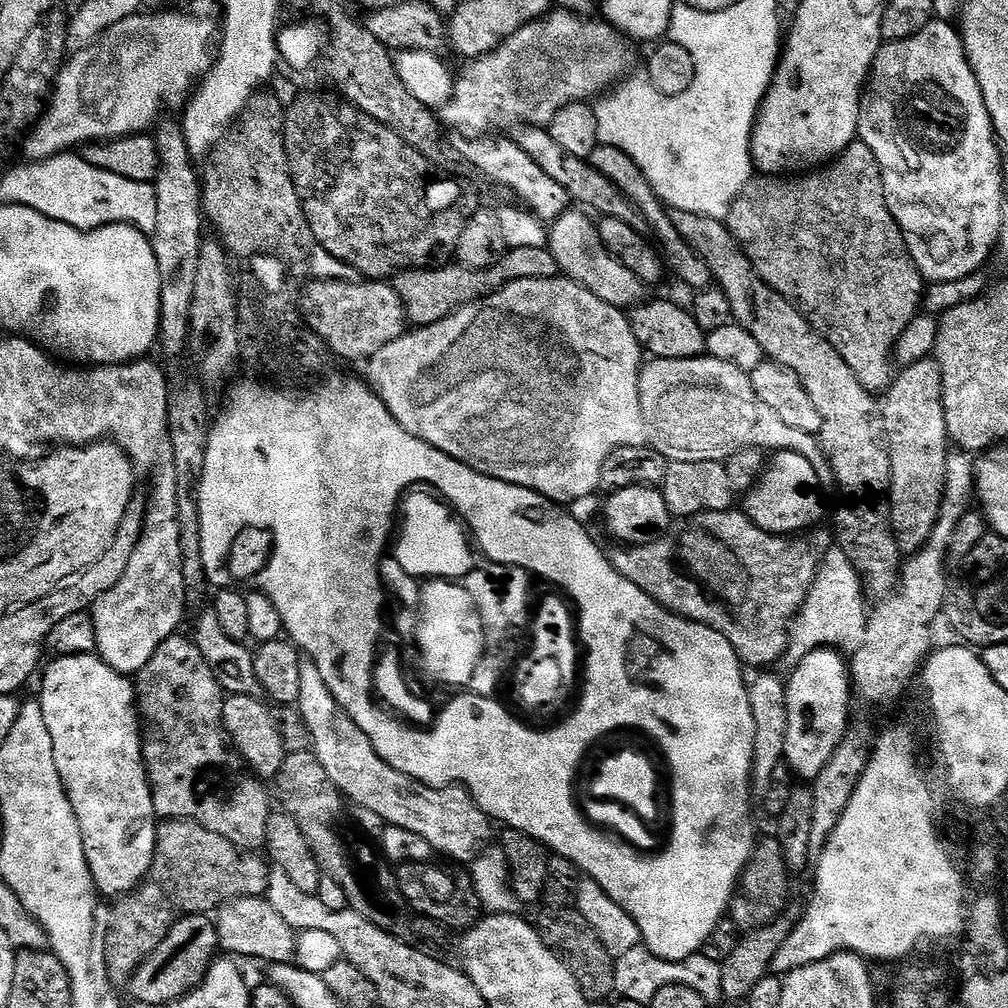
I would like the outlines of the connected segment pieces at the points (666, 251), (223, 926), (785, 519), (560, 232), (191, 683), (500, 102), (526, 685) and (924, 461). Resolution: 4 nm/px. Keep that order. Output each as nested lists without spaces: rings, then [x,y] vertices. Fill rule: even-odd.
[[[600,143],[594,150],[594,154],[590,158],[590,163],[594,170],[600,171],[610,182],[616,184],[618,190],[620,190],[632,204],[635,204],[636,209],[644,215],[651,235],[655,237],[659,247],[662,249],[662,256],[666,261],[667,267],[671,269],[671,271],[673,268],[673,270],[680,275],[681,282],[689,284],[690,287],[694,288],[693,290],[703,289],[706,284],[704,283],[704,276],[706,280],[704,259],[702,259],[701,256],[697,256],[696,253],[684,243],[682,234],[680,234],[678,230],[674,230],[674,222],[672,221],[669,209],[666,207],[664,201],[658,198],[658,194],[650,186],[650,182],[646,182],[646,174],[642,174],[642,170],[638,170],[638,162],[634,162],[634,158],[630,158],[630,154],[622,154],[622,150]]]
[[[239,896],[237,900],[226,900],[216,909],[214,923],[219,947],[233,957],[249,956],[268,964],[291,964],[295,959],[297,929],[292,928],[266,898]]]
[[[778,452],[767,461],[764,473],[743,497],[742,511],[759,528],[777,534],[800,534],[820,516],[821,482],[814,466],[797,452]]]
[[[569,210],[563,212],[557,220],[551,221],[548,234],[547,249],[556,260],[557,269],[567,279],[573,280],[578,286],[590,290],[594,298],[602,298],[610,306],[621,310],[631,310],[649,295],[649,285],[644,284],[622,262],[618,262],[608,253],[600,237],[597,221],[591,220],[584,210]]]
[[[183,634],[162,642],[154,658],[150,658],[150,662],[146,662],[144,669],[135,677],[134,687],[142,725],[144,767],[152,785],[157,817],[193,820],[206,826],[206,830],[214,830],[214,834],[222,834],[222,838],[234,842],[234,846],[263,849],[266,822],[270,815],[270,792],[260,785],[263,783],[255,775],[246,771],[244,761],[230,747],[220,719],[226,693],[218,686],[206,658],[202,658],[196,645]]]
[[[565,10],[549,11],[548,15],[542,19],[522,26],[522,30],[518,30],[510,38],[503,40],[494,51],[487,52],[484,56],[475,57],[471,62],[465,63],[468,65],[461,70],[460,76],[458,72],[458,75],[455,77],[451,98],[449,98],[449,101],[446,102],[443,108],[439,109],[439,119],[443,121],[447,127],[449,124],[450,127],[456,128],[452,130],[463,130],[468,134],[500,134],[505,130],[512,130],[517,126],[546,126],[552,121],[554,114],[558,114],[558,110],[562,110],[562,106],[570,106],[575,100],[591,101],[593,98],[599,97],[605,90],[611,89],[613,86],[619,84],[621,80],[625,79],[626,73],[628,72],[626,70],[632,64],[633,41],[629,40],[624,33],[617,30],[613,24],[608,23],[608,21],[603,18],[597,18],[597,20],[584,19],[588,18],[575,12]]]
[[[360,379],[360,380],[332,380],[332,381],[330,381],[330,382],[329,382],[329,384],[324,384],[324,385],[322,385],[322,386],[321,386],[321,388],[312,388],[312,389],[310,389],[310,390],[309,390],[309,392],[287,392],[287,390],[286,390],[286,389],[284,389],[284,388],[271,388],[271,386],[270,386],[270,385],[268,385],[268,384],[259,384],[259,382],[258,382],[258,381],[256,381],[256,380],[240,380],[240,381],[238,381],[238,382],[237,382],[237,384],[236,384],[236,385],[234,385],[234,386],[233,386],[233,388],[232,388],[232,393],[230,393],[230,394],[229,394],[229,396],[228,396],[228,409],[226,409],[226,410],[225,410],[225,412],[224,412],[224,413],[222,413],[222,414],[221,414],[221,416],[220,416],[220,417],[218,417],[218,418],[217,418],[217,420],[216,420],[216,417],[215,417],[215,420],[214,420],[214,423],[213,423],[213,424],[212,424],[212,425],[211,425],[211,427],[209,427],[209,429],[208,429],[208,444],[207,444],[207,446],[206,446],[206,452],[205,452],[205,454],[204,454],[204,469],[203,469],[203,470],[202,470],[202,471],[201,471],[201,472],[200,472],[200,483],[199,483],[199,485],[198,485],[198,487],[197,487],[197,490],[196,490],[196,504],[197,504],[197,506],[199,506],[199,508],[200,508],[200,545],[201,545],[201,546],[202,546],[202,566],[203,566],[203,567],[204,567],[204,574],[205,574],[205,577],[206,577],[206,580],[207,580],[207,583],[208,583],[208,584],[209,584],[209,585],[211,585],[211,587],[212,587],[212,584],[213,584],[213,586],[214,586],[214,587],[213,587],[213,589],[216,589],[216,590],[219,590],[219,589],[221,589],[221,588],[236,588],[236,587],[237,587],[237,586],[244,586],[244,585],[240,585],[240,584],[249,584],[249,585],[248,585],[248,586],[247,586],[247,587],[248,587],[248,588],[249,588],[249,589],[252,589],[252,590],[255,590],[255,591],[257,591],[257,592],[265,592],[265,593],[266,593],[266,595],[267,595],[267,596],[268,596],[268,597],[269,597],[269,598],[270,598],[270,602],[274,602],[274,606],[278,606],[278,614],[282,614],[282,622],[283,622],[283,623],[284,623],[284,632],[285,632],[285,633],[286,633],[286,636],[287,636],[287,639],[288,639],[288,640],[289,640],[289,641],[291,641],[291,642],[292,642],[292,644],[294,644],[294,645],[295,645],[295,646],[296,646],[296,648],[298,648],[298,649],[299,649],[299,651],[300,651],[300,652],[301,652],[301,653],[303,653],[303,655],[304,655],[304,656],[305,656],[305,657],[307,657],[307,659],[308,659],[308,660],[309,660],[309,661],[310,661],[310,662],[311,662],[311,664],[313,664],[313,665],[314,665],[314,666],[318,666],[318,674],[320,674],[320,675],[321,675],[321,676],[322,676],[322,682],[326,682],[326,686],[327,686],[327,687],[328,687],[328,689],[329,689],[329,690],[330,690],[330,694],[334,694],[334,698],[335,698],[335,699],[336,699],[336,701],[337,701],[337,702],[338,702],[338,706],[342,706],[342,710],[343,710],[343,711],[344,711],[344,712],[345,712],[345,710],[347,710],[347,708],[350,708],[350,706],[352,706],[352,704],[354,704],[354,700],[356,700],[356,698],[360,698],[360,700],[364,700],[364,680],[366,680],[366,678],[368,678],[368,660],[372,660],[372,640],[376,640],[376,616],[380,616],[380,588],[376,588],[376,572],[375,572],[375,571],[374,571],[374,569],[376,569],[376,552],[380,552],[380,544],[384,544],[384,532],[388,532],[388,512],[392,512],[392,500],[394,500],[394,514],[396,514],[396,516],[394,516],[394,518],[398,518],[398,520],[396,520],[396,522],[402,522],[402,526],[406,526],[406,498],[400,498],[400,496],[398,496],[398,500],[396,500],[396,492],[400,492],[400,488],[404,488],[404,484],[408,484],[408,480],[432,480],[432,484],[440,484],[440,488],[444,488],[444,492],[448,492],[448,494],[449,494],[449,495],[448,495],[448,500],[450,500],[450,504],[453,504],[453,505],[452,505],[452,510],[454,510],[454,507],[456,507],[456,508],[457,508],[457,509],[459,509],[459,510],[460,510],[460,511],[462,511],[462,512],[464,512],[464,515],[465,515],[465,516],[466,516],[466,517],[467,517],[467,518],[468,518],[468,519],[470,519],[470,520],[464,520],[464,522],[470,522],[470,523],[469,523],[469,524],[466,524],[466,526],[470,526],[470,528],[472,528],[472,527],[474,527],[474,526],[475,526],[475,525],[476,525],[476,527],[477,527],[477,535],[476,535],[476,545],[475,545],[475,547],[476,547],[476,548],[477,548],[477,549],[479,549],[479,551],[481,551],[481,552],[483,552],[483,553],[484,553],[484,555],[485,555],[485,556],[487,556],[487,557],[488,557],[488,559],[489,559],[489,560],[491,560],[491,561],[497,561],[497,562],[503,562],[503,563],[504,563],[504,564],[506,564],[506,566],[505,566],[505,567],[504,567],[504,568],[503,568],[503,569],[502,569],[502,570],[496,570],[496,576],[504,576],[504,586],[500,586],[500,582],[496,582],[496,584],[494,584],[494,594],[490,594],[490,592],[488,592],[488,590],[490,590],[490,586],[486,586],[486,594],[488,594],[488,598],[490,598],[490,600],[492,600],[492,604],[490,604],[490,606],[492,606],[492,608],[486,608],[486,610],[490,610],[490,612],[502,612],[502,628],[500,628],[500,630],[480,630],[480,632],[482,632],[482,652],[480,652],[480,656],[478,656],[478,660],[476,660],[476,664],[482,664],[482,666],[478,666],[478,668],[482,668],[482,670],[488,670],[488,674],[490,674],[490,676],[488,676],[488,680],[482,680],[482,684],[480,684],[480,686],[476,686],[476,688],[478,688],[478,690],[480,690],[480,692],[466,692],[466,694],[464,694],[464,696],[456,696],[456,697],[455,697],[455,698],[453,698],[453,699],[452,699],[452,700],[451,700],[451,702],[449,702],[449,705],[448,705],[448,706],[446,706],[446,707],[445,707],[445,708],[444,708],[444,709],[443,709],[443,712],[442,712],[442,718],[441,718],[441,719],[440,719],[440,728],[436,728],[436,729],[435,729],[435,730],[429,730],[429,731],[423,731],[423,730],[415,730],[415,731],[407,731],[407,730],[405,730],[405,729],[403,729],[403,728],[401,728],[401,726],[399,726],[399,725],[396,725],[396,724],[392,724],[392,721],[387,721],[387,716],[386,716],[386,715],[383,715],[383,714],[382,714],[382,711],[379,711],[379,712],[376,712],[376,714],[374,714],[374,712],[370,712],[370,718],[368,718],[368,720],[366,720],[366,722],[368,722],[368,724],[366,724],[366,726],[364,726],[364,728],[363,728],[363,730],[362,730],[362,734],[366,734],[366,738],[368,738],[368,739],[369,739],[369,740],[370,740],[370,742],[371,742],[371,743],[372,743],[372,745],[373,745],[373,746],[374,746],[374,750],[375,750],[375,751],[376,751],[376,753],[377,753],[377,754],[378,754],[378,755],[379,755],[379,756],[380,756],[380,757],[382,757],[382,758],[383,758],[383,760],[384,760],[384,761],[385,761],[385,762],[386,762],[386,763],[387,763],[387,764],[389,764],[389,765],[390,765],[390,766],[394,766],[394,770],[398,770],[398,771],[399,771],[399,772],[401,772],[401,773],[402,773],[402,774],[406,774],[406,775],[407,775],[407,776],[409,776],[409,778],[411,778],[411,780],[421,780],[421,781],[422,781],[422,782],[423,782],[423,784],[429,784],[429,785],[430,785],[430,786],[431,786],[431,787],[432,787],[432,788],[447,788],[447,787],[449,787],[449,786],[452,786],[452,785],[456,785],[456,786],[463,786],[463,787],[465,787],[465,788],[467,788],[467,789],[468,789],[468,792],[469,792],[469,793],[470,793],[470,794],[471,794],[471,795],[472,795],[472,797],[474,797],[474,798],[475,798],[475,799],[476,799],[476,805],[477,805],[477,806],[479,806],[479,807],[480,807],[480,809],[482,809],[482,810],[483,810],[483,812],[485,812],[485,814],[486,814],[486,815],[487,815],[487,816],[488,816],[488,817],[489,817],[489,818],[491,818],[491,819],[492,819],[492,820],[493,820],[493,821],[496,821],[496,820],[501,820],[501,822],[502,822],[502,823],[501,823],[501,825],[503,825],[503,827],[504,827],[504,828],[513,828],[513,829],[514,829],[514,830],[518,830],[518,831],[519,831],[519,832],[525,832],[525,833],[526,833],[526,835],[528,835],[528,836],[529,836],[529,837],[530,837],[530,838],[534,838],[534,839],[535,839],[535,840],[536,840],[536,841],[537,841],[537,842],[539,842],[539,843],[540,843],[540,844],[543,844],[543,845],[544,845],[544,847],[545,847],[545,848],[547,848],[547,849],[549,849],[549,850],[551,850],[551,851],[552,851],[552,852],[553,852],[553,853],[555,853],[555,855],[557,855],[557,856],[560,856],[560,857],[562,857],[562,859],[563,859],[563,860],[568,860],[568,861],[570,861],[570,862],[571,862],[571,864],[574,864],[574,865],[576,865],[576,867],[577,867],[577,869],[579,869],[579,871],[580,871],[580,872],[581,872],[581,873],[583,873],[583,875],[584,875],[584,876],[585,876],[585,877],[587,877],[587,879],[589,879],[589,880],[593,880],[593,881],[594,881],[594,882],[598,882],[598,886],[602,886],[602,890],[606,890],[606,894],[610,894],[610,898],[614,898],[614,902],[618,902],[618,906],[622,906],[622,910],[626,910],[626,914],[630,914],[630,918],[634,918],[634,922],[638,922],[638,930],[639,930],[639,931],[640,931],[640,939],[641,939],[641,941],[642,941],[642,944],[643,944],[643,947],[645,947],[645,948],[649,948],[649,950],[650,950],[650,951],[652,951],[652,952],[653,952],[653,953],[654,953],[654,954],[655,954],[655,955],[656,955],[656,956],[657,956],[657,957],[658,957],[658,958],[662,958],[662,959],[663,959],[663,960],[685,960],[685,959],[686,959],[686,958],[690,958],[690,957],[691,957],[691,956],[694,956],[694,955],[697,955],[697,953],[699,953],[699,952],[700,952],[700,951],[701,951],[701,949],[703,949],[703,947],[704,947],[704,943],[705,943],[705,942],[706,942],[706,938],[710,938],[710,934],[711,934],[711,933],[712,933],[712,931],[713,931],[713,930],[714,930],[714,926],[718,926],[718,922],[719,922],[719,921],[720,921],[720,920],[722,920],[722,919],[725,919],[725,916],[726,916],[726,913],[727,913],[727,912],[728,912],[728,911],[729,911],[729,908],[730,908],[730,905],[731,905],[731,903],[732,903],[732,898],[733,898],[733,896],[735,896],[735,895],[737,895],[737,892],[738,892],[738,885],[739,885],[739,882],[740,882],[740,876],[741,876],[741,874],[743,874],[743,872],[744,872],[744,867],[746,867],[746,865],[747,865],[747,864],[748,864],[748,863],[749,863],[749,862],[750,862],[750,858],[751,858],[751,857],[752,857],[752,852],[753,852],[753,850],[755,850],[755,848],[756,848],[756,841],[757,841],[757,839],[758,839],[758,833],[756,833],[756,824],[755,824],[755,822],[754,822],[754,821],[752,821],[752,799],[754,799],[754,793],[753,793],[753,791],[752,791],[752,763],[753,763],[753,762],[754,762],[754,758],[755,758],[755,757],[756,757],[756,727],[755,727],[755,726],[754,726],[754,714],[753,714],[753,713],[752,713],[752,710],[751,710],[751,708],[750,708],[750,698],[749,698],[749,697],[748,697],[748,684],[747,684],[747,683],[746,683],[746,676],[745,676],[745,680],[744,680],[744,672],[743,672],[743,670],[744,670],[744,671],[745,671],[745,669],[744,669],[744,668],[743,668],[743,667],[742,667],[742,661],[741,661],[741,659],[740,659],[740,655],[738,655],[738,653],[737,653],[737,652],[736,652],[736,651],[735,651],[735,650],[734,650],[734,646],[730,646],[730,642],[729,642],[729,641],[728,641],[728,639],[726,639],[726,638],[725,638],[725,637],[724,637],[724,636],[723,636],[723,635],[722,635],[722,634],[718,634],[718,630],[710,630],[710,626],[706,626],[706,625],[705,625],[705,624],[699,624],[699,623],[698,623],[698,622],[694,622],[694,621],[693,621],[693,620],[687,620],[687,619],[686,619],[686,618],[682,618],[682,617],[681,617],[681,616],[679,616],[679,615],[678,615],[678,614],[674,614],[674,613],[673,613],[673,612],[671,612],[671,611],[670,611],[670,610],[666,610],[666,609],[665,609],[665,608],[663,608],[663,606],[661,606],[661,604],[659,604],[659,603],[658,603],[658,602],[654,602],[654,598],[650,598],[650,594],[646,594],[646,593],[645,593],[645,592],[643,592],[643,591],[642,591],[642,590],[638,590],[638,586],[634,586],[634,582],[630,582],[630,581],[629,581],[629,580],[627,580],[627,579],[626,579],[626,578],[622,578],[622,574],[618,574],[618,570],[617,570],[617,569],[616,569],[616,567],[615,567],[615,566],[613,566],[613,565],[612,565],[612,561],[611,561],[611,559],[609,559],[609,557],[608,557],[608,556],[607,556],[607,555],[606,555],[606,552],[605,552],[605,556],[604,556],[604,552],[603,552],[603,550],[602,550],[602,549],[600,549],[600,548],[599,548],[599,546],[598,546],[598,545],[596,545],[596,544],[595,544],[595,542],[594,542],[594,541],[592,541],[592,536],[591,536],[591,534],[590,534],[590,533],[588,533],[588,532],[587,532],[587,530],[586,530],[586,529],[584,529],[584,528],[583,528],[583,526],[582,526],[582,525],[580,525],[580,524],[579,524],[579,522],[578,522],[578,521],[576,521],[576,520],[575,520],[575,518],[574,518],[574,517],[572,517],[572,516],[567,516],[567,514],[566,514],[566,513],[564,513],[564,512],[567,512],[567,511],[565,511],[565,509],[564,509],[564,508],[563,508],[563,507],[561,507],[561,505],[558,505],[558,504],[556,504],[556,503],[554,503],[554,502],[553,502],[553,500],[547,500],[547,499],[546,499],[546,498],[545,498],[545,496],[543,496],[543,494],[542,494],[542,493],[541,493],[541,492],[535,492],[535,491],[534,491],[534,490],[526,490],[526,486],[514,486],[514,485],[513,485],[513,484],[511,484],[511,483],[510,483],[510,482],[502,482],[502,481],[501,481],[501,480],[499,480],[499,479],[498,479],[498,478],[490,478],[490,477],[489,477],[489,476],[487,476],[487,475],[486,475],[486,474],[478,474],[478,470],[474,470],[474,469],[473,469],[473,468],[471,468],[471,467],[470,467],[470,466],[466,466],[466,465],[465,465],[465,464],[463,464],[463,463],[462,463],[462,462],[458,462],[458,461],[457,461],[457,460],[455,460],[455,459],[454,459],[454,458],[450,458],[450,454],[446,454],[446,453],[445,453],[445,452],[443,452],[443,451],[442,451],[442,450],[438,450],[438,449],[437,449],[437,448],[435,448],[435,447],[434,447],[434,446],[430,446],[430,442],[422,442],[422,438],[418,438],[418,437],[417,437],[417,436],[415,436],[415,435],[414,435],[414,434],[410,434],[410,433],[409,433],[409,432],[408,432],[408,431],[406,431],[406,429],[405,429],[405,428],[403,428],[403,427],[402,427],[402,426],[401,426],[401,425],[400,425],[400,424],[399,424],[399,422],[398,422],[398,421],[396,421],[396,419],[395,419],[395,418],[394,418],[394,414],[390,414],[390,410],[389,410],[389,409],[388,409],[388,408],[387,408],[387,406],[386,406],[386,405],[385,405],[385,404],[384,404],[384,399],[382,399],[382,398],[381,398],[381,396],[380,396],[380,395],[379,395],[379,394],[378,394],[378,393],[376,393],[376,389],[375,389],[375,388],[373,388],[373,387],[372,387],[372,385],[371,385],[371,384],[369,384],[369,383],[367,383],[367,382],[365,382],[365,381],[364,381],[364,380],[363,380],[363,379]],[[574,574],[576,574],[576,576],[578,576],[578,578],[580,578],[580,582],[582,582],[582,584],[584,584],[584,586],[586,586],[586,588],[590,588],[590,590],[592,590],[592,594],[590,594],[590,596],[588,596],[588,598],[586,598],[586,600],[584,600],[584,608],[580,608],[580,600],[576,600],[576,592],[572,592],[572,588],[568,588],[568,584],[560,584],[560,580],[570,580],[570,578],[572,578],[572,576],[574,576]],[[584,616],[586,616],[586,636],[588,636],[588,648],[592,648],[592,665],[590,665],[590,667],[588,667],[588,680],[589,680],[589,681],[590,681],[590,682],[589,682],[589,683],[588,683],[588,696],[584,696],[584,708],[580,708],[580,712],[576,712],[576,720],[572,720],[572,724],[564,724],[564,728],[560,728],[560,724],[558,724],[558,718],[560,718],[560,716],[562,716],[562,714],[564,714],[564,712],[566,712],[566,710],[568,710],[568,708],[570,708],[570,706],[576,706],[576,700],[582,700],[582,694],[580,694],[580,690],[578,690],[578,688],[582,688],[582,684],[580,684],[580,680],[578,680],[578,678],[576,678],[576,672],[578,672],[578,666],[576,666],[576,664],[574,664],[574,660],[572,660],[572,658],[574,658],[574,654],[576,654],[576,652],[578,652],[578,648],[580,648],[580,646],[582,646],[582,644],[580,644],[580,640],[582,640],[582,638],[586,638],[586,636],[584,636]],[[500,687],[504,687],[504,688],[508,688],[508,697],[506,697],[506,698],[505,698],[505,700],[504,700],[504,708],[503,708],[503,706],[502,706],[502,705],[500,705],[500,700],[499,700],[499,698],[498,698],[498,697],[496,697],[496,695],[498,695],[498,694],[499,694],[499,692],[500,692]]]
[[[935,359],[903,365],[882,396],[884,440],[890,454],[890,515],[901,553],[911,554],[930,538],[940,517],[950,441],[942,406],[942,378]]]

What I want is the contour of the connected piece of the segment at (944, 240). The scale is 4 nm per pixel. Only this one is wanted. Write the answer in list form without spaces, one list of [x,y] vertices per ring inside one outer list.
[[[934,18],[918,34],[905,40],[893,40],[881,43],[878,54],[872,63],[872,71],[868,74],[868,83],[860,98],[860,130],[859,143],[870,146],[874,150],[874,158],[880,167],[884,193],[890,214],[898,222],[904,232],[904,240],[908,243],[908,253],[914,258],[918,270],[925,281],[941,284],[951,280],[964,280],[967,276],[976,276],[979,268],[988,260],[1000,242],[1002,222],[1006,219],[1004,212],[1004,184],[1006,178],[1002,174],[1001,145],[992,129],[992,119],[986,110],[986,102],[982,98],[982,90],[978,86],[978,78],[974,78],[974,70],[964,53],[964,41],[960,39],[959,31],[949,21]]]

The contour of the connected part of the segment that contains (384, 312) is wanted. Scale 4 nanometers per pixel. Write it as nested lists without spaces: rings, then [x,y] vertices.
[[[313,279],[312,284],[303,285],[298,307],[305,324],[314,334],[324,339],[329,353],[341,356],[344,360],[367,361],[386,342],[403,336],[406,331],[406,317],[402,298],[398,298],[395,287],[388,282],[359,282],[350,280]]]

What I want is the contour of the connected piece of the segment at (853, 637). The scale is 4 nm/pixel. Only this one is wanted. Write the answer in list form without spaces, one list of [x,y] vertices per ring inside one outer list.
[[[829,547],[824,559],[820,561],[820,569],[806,602],[789,623],[787,659],[798,662],[806,654],[825,646],[844,650],[847,644],[855,645],[868,625],[870,608],[869,605],[864,605],[864,600],[866,601],[866,593],[860,573],[850,562],[850,558],[846,558],[843,548]]]

